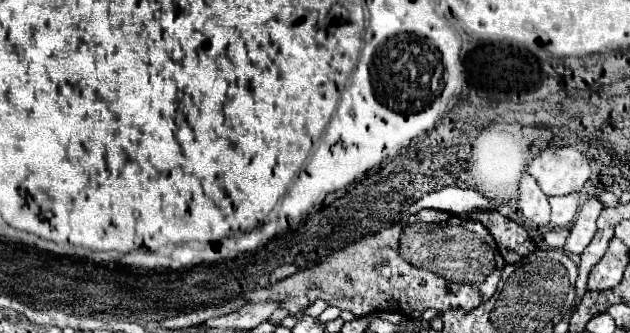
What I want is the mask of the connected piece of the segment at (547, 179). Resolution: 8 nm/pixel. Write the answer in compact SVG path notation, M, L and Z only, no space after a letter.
M552 146L540 152L526 168L538 176L540 188L548 196L580 192L592 174L590 160L574 146Z

